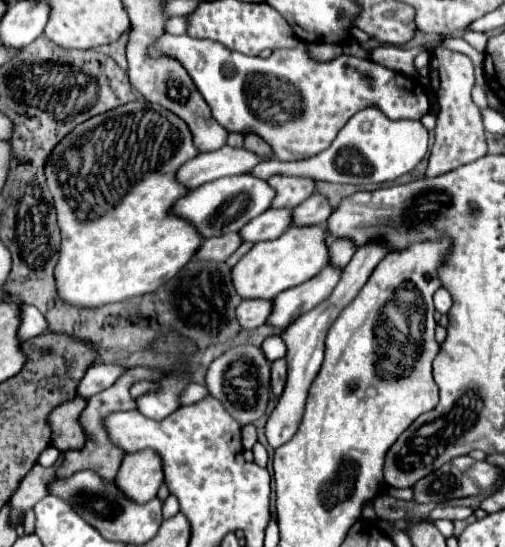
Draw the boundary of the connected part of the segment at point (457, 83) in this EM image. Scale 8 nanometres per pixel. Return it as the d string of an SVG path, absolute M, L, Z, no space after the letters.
M434 49L430 53L430 87L436 93L440 111L436 115L436 139L428 157L426 177L436 177L448 173L460 165L472 163L488 153L486 139L484 139L484 123L482 123L482 109L474 105L470 91L474 87L474 65L472 61L450 49Z

